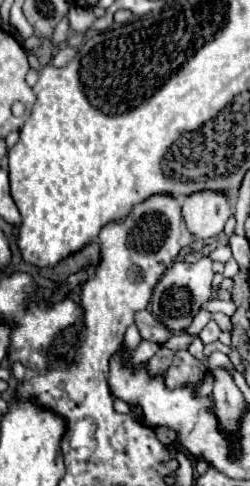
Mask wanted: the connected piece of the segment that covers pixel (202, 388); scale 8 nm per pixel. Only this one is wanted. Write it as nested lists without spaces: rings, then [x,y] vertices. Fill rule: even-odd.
[[[206,372],[201,378],[201,384],[195,389],[195,396],[207,397],[212,395],[213,391],[213,377],[210,373]]]

